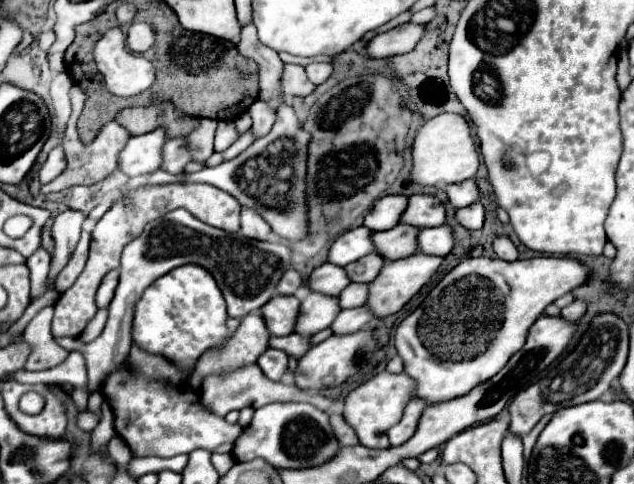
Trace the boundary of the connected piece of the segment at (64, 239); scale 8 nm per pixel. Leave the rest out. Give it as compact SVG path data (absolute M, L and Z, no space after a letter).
M67 209L53 219L51 231L53 231L53 241L55 241L55 253L51 259L51 271L49 271L47 283L53 283L53 279L67 265L71 253L75 251L79 235L81 235L83 219L85 219L85 213L75 211L75 209Z

